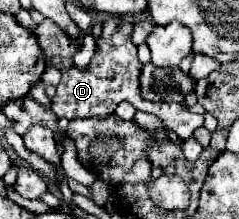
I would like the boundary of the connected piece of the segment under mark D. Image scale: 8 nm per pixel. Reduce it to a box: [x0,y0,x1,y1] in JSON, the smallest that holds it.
[50,17,142,119]

